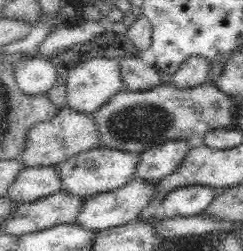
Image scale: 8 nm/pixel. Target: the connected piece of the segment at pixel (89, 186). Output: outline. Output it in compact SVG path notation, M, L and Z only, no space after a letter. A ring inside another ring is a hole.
M101 147L99 150L83 152L77 156L59 164L59 177L62 180L62 190L76 196L87 198L97 194L105 194L123 188L129 182L137 180L139 162L142 154L130 151L114 150Z

